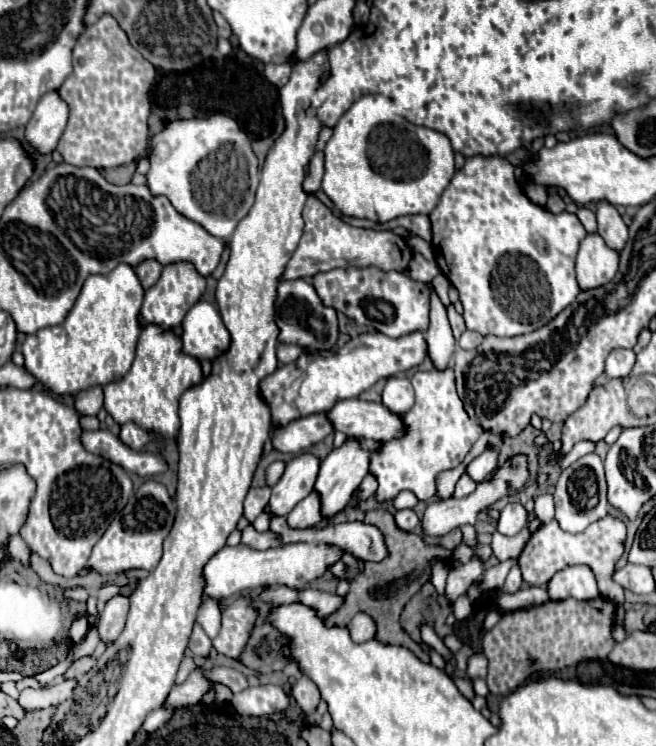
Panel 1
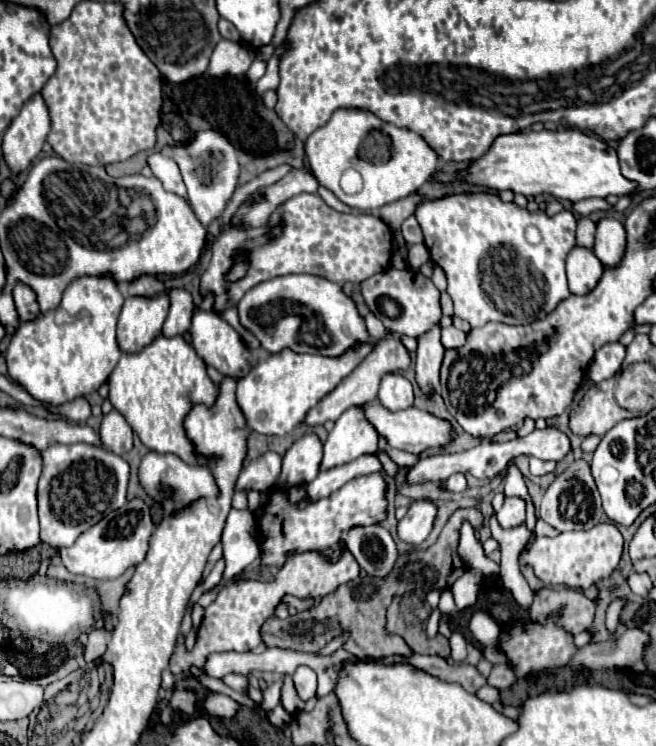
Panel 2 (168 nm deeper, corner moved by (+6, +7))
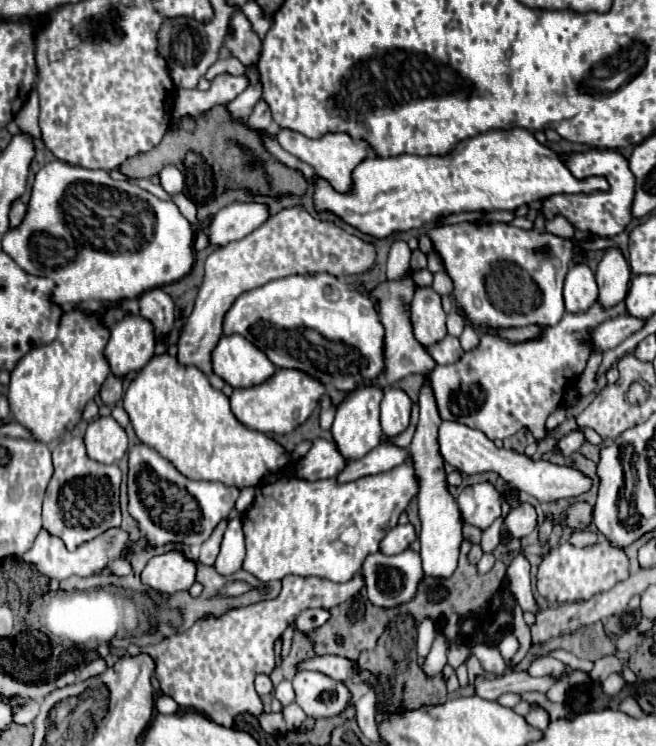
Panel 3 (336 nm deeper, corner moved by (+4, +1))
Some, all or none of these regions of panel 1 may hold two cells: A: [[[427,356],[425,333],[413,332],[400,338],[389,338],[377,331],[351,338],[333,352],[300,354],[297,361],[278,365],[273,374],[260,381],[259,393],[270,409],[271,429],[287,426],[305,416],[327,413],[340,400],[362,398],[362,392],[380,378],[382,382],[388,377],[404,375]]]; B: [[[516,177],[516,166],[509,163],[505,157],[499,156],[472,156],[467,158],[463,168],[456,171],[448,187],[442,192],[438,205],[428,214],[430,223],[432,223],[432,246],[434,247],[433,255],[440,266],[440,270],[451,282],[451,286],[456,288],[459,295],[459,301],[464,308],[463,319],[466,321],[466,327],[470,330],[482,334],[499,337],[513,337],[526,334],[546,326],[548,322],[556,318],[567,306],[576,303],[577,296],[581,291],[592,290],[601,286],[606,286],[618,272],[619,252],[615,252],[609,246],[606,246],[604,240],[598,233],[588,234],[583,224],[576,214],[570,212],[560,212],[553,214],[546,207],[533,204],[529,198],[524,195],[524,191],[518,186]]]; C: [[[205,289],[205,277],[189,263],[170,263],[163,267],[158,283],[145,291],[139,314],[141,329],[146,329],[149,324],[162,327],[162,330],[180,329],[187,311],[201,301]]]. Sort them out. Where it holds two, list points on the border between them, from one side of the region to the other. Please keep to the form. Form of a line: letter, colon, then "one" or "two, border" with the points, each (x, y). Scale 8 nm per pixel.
A: one
B: two, border (588, 234), (579, 244), (574, 262), (575, 279), (580, 291)
C: one

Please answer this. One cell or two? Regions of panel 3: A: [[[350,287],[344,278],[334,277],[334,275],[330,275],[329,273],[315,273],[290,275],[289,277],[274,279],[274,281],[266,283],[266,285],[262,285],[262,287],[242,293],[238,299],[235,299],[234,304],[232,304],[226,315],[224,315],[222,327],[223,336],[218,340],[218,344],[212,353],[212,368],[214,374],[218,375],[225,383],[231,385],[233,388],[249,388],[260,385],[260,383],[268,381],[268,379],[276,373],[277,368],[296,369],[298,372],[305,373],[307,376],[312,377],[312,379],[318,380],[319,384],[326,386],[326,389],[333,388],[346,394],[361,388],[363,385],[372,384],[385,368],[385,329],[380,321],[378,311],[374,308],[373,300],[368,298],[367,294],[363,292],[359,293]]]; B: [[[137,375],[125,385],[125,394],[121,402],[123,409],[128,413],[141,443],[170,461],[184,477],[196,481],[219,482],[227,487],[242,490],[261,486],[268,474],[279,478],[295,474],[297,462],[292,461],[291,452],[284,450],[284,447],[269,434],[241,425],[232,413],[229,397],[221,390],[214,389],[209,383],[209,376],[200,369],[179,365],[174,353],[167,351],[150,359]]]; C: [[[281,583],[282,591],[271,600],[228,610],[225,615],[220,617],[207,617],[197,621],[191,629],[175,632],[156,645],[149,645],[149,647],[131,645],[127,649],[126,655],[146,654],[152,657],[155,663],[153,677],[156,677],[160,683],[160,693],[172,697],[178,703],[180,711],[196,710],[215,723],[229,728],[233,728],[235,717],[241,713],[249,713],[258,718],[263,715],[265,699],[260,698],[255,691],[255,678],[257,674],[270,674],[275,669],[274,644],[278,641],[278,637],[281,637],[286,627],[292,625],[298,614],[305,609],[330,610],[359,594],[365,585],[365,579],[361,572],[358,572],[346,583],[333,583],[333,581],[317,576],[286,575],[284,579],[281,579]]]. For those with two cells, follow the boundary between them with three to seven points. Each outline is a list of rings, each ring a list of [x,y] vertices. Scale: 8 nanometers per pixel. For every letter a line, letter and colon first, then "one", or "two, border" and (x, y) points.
A: two, border (223, 336), (235, 333), (241, 334), (257, 346), (276, 368)
B: one
C: one

